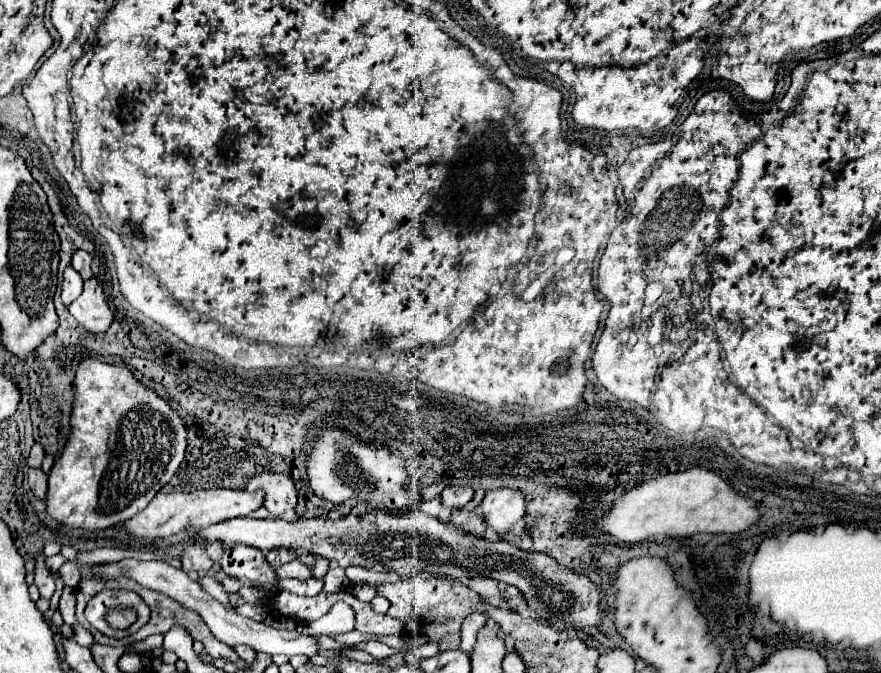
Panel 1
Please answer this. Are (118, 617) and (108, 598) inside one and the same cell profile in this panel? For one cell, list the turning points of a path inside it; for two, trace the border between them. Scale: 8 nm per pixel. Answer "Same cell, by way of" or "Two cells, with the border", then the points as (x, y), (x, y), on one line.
Two cells, with the border (121, 630), (111, 628), (110, 624), (106, 621), (106, 615), (114, 607), (132, 607), (137, 613), (137, 621), (128, 630), (123, 630)

